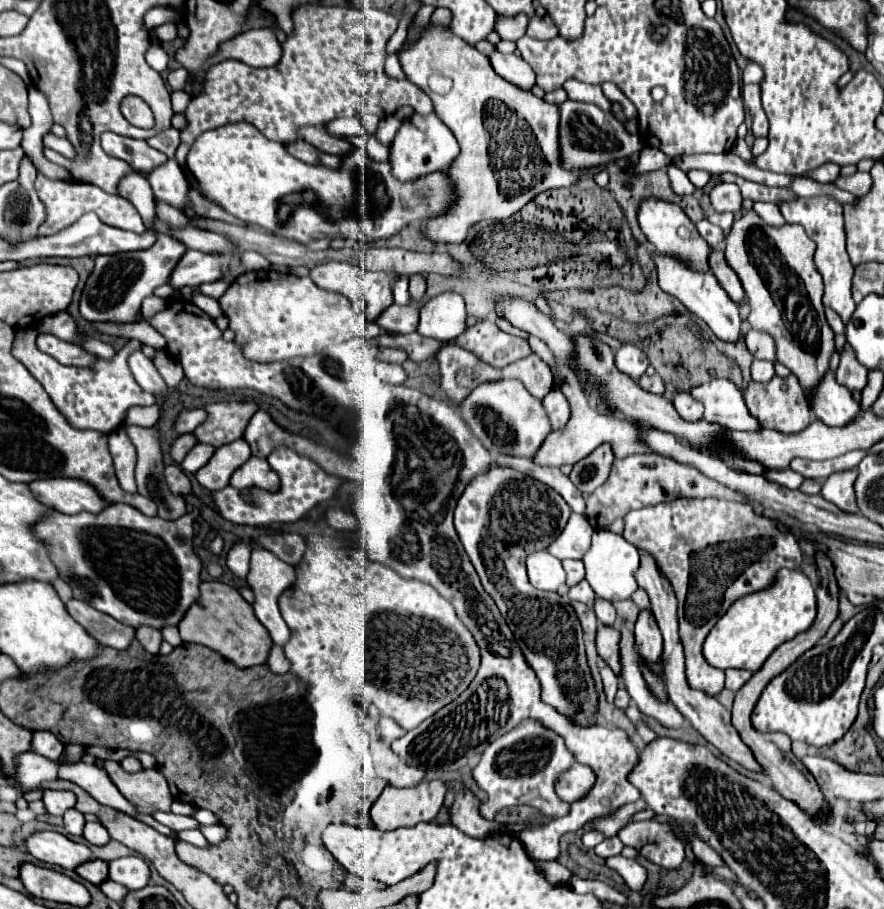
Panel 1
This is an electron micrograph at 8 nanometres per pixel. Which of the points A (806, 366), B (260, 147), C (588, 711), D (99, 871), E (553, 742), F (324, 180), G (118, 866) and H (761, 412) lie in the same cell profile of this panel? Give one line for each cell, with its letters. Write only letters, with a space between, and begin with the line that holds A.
A
B F
C
D
E
G
H

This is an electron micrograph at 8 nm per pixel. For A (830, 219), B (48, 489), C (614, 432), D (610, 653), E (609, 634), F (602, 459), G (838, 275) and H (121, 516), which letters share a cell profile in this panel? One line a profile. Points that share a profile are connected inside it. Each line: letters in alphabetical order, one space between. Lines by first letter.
A G
B
C
D E
F
H

